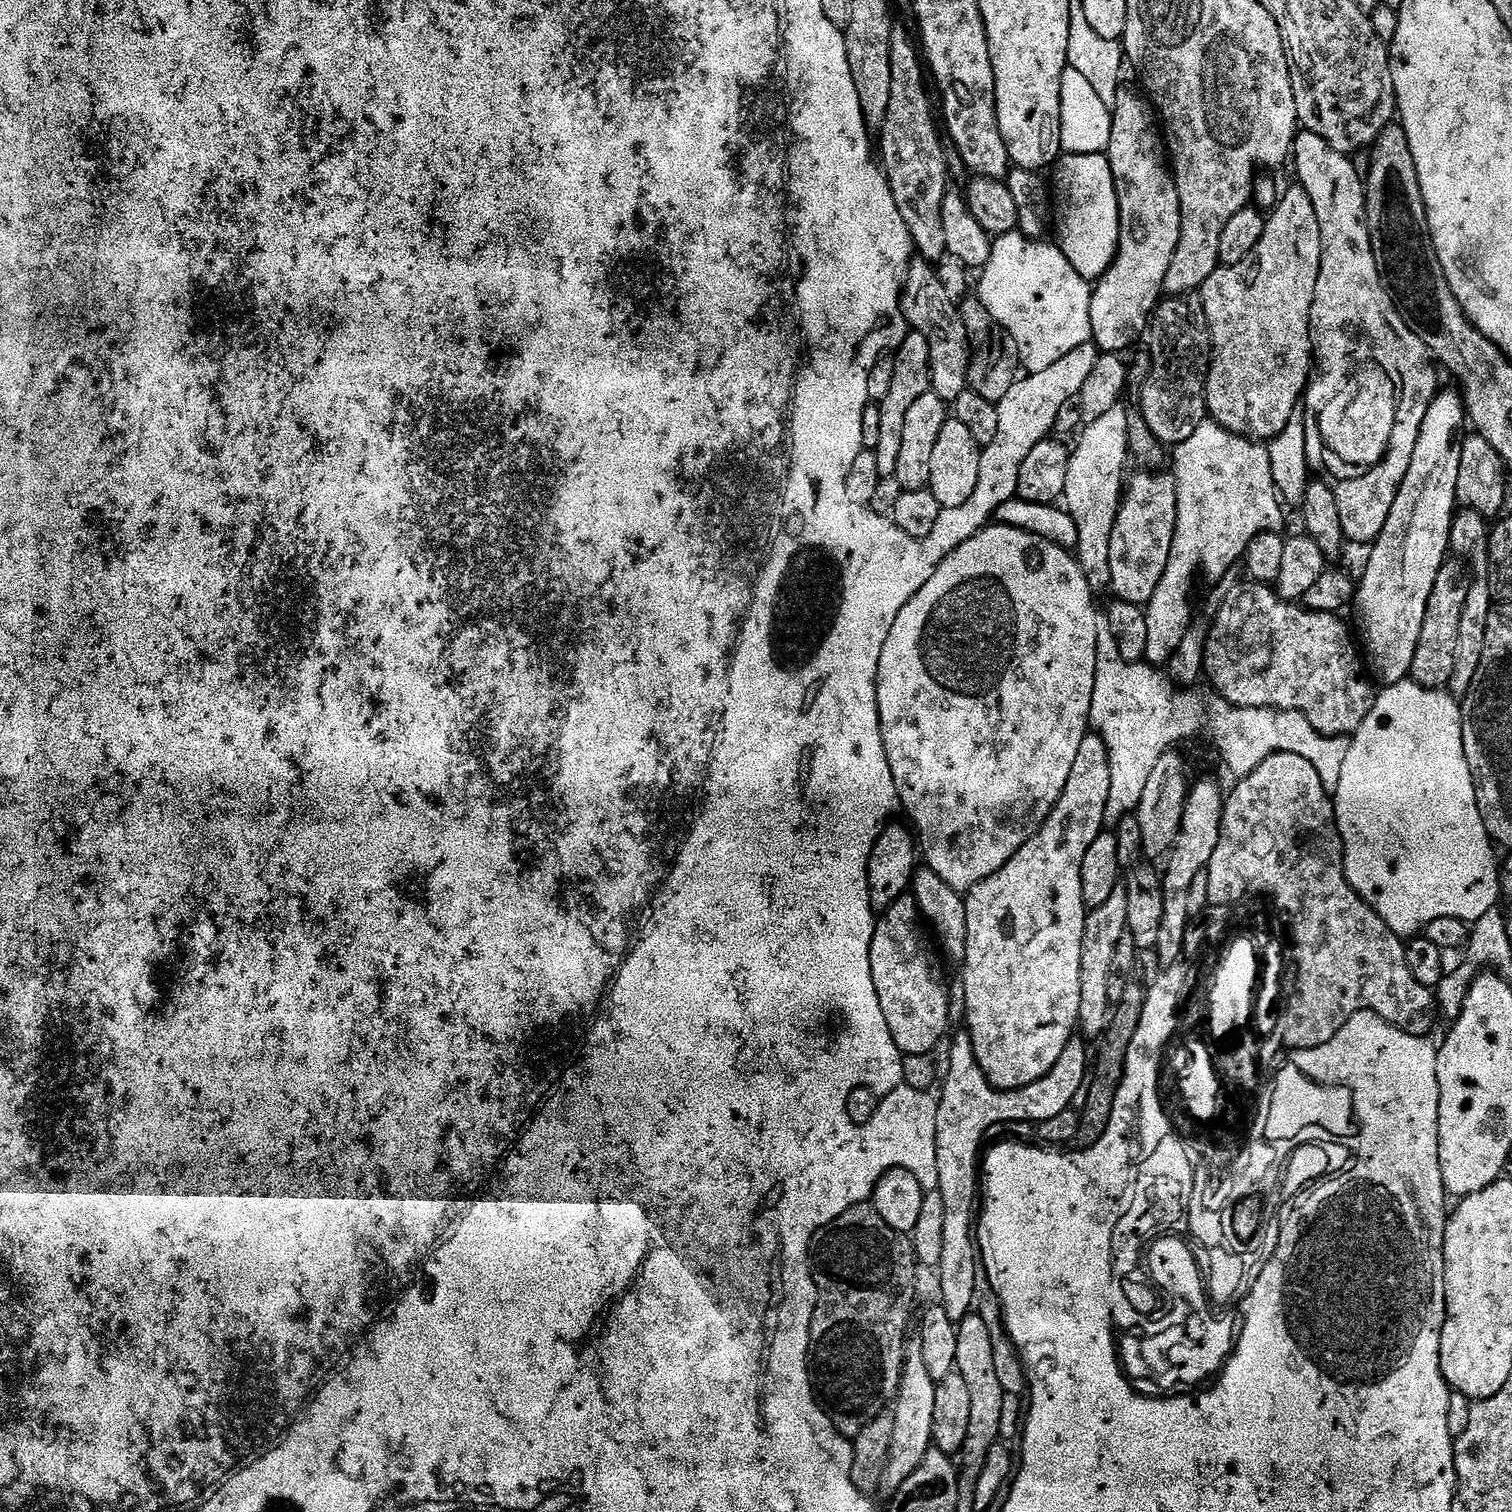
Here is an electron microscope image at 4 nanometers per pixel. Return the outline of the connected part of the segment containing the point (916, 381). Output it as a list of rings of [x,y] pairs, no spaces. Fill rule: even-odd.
[[[909,331],[899,348],[894,352],[894,378],[890,382],[890,394],[879,401],[880,425],[876,428],[874,451],[878,462],[880,477],[895,477],[898,466],[898,454],[902,450],[902,430],[906,427],[906,414],[922,394],[932,386],[932,347],[926,342],[924,333]]]

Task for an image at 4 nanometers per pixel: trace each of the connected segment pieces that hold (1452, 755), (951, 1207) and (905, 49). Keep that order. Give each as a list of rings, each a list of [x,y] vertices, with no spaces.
[[[1411,678],[1389,684],[1384,692],[1375,697],[1370,714],[1362,722],[1362,726],[1351,737],[1346,754],[1346,762],[1342,765],[1342,778],[1338,778],[1338,786],[1334,793],[1336,805],[1336,825],[1340,828],[1340,837],[1344,843],[1344,873],[1354,891],[1366,901],[1376,913],[1390,926],[1394,935],[1401,938],[1412,938],[1423,933],[1424,927],[1434,918],[1458,918],[1465,922],[1475,922],[1486,914],[1486,910],[1497,907],[1502,900],[1502,868],[1496,864],[1494,841],[1488,835],[1482,822],[1482,814],[1478,810],[1478,798],[1474,790],[1474,778],[1470,774],[1470,766],[1466,762],[1466,750],[1462,742],[1462,708],[1457,697],[1451,691],[1438,688],[1423,688]]]
[[[960,1030],[956,1037],[953,1035],[952,1049],[948,1052],[948,1073],[943,1073],[944,1093],[938,1096],[938,1130],[936,1131],[936,1149],[938,1150],[938,1182],[939,1192],[942,1194],[943,1205],[946,1208],[945,1226],[942,1237],[942,1256],[938,1267],[940,1273],[939,1303],[943,1304],[946,1314],[957,1322],[964,1319],[972,1312],[972,1299],[974,1298],[974,1274],[976,1273],[976,1261],[978,1259],[978,1244],[974,1239],[974,1216],[972,1211],[978,1208],[978,1180],[976,1184],[976,1172],[978,1176],[978,1161],[982,1156],[980,1143],[984,1135],[995,1124],[1007,1126],[1016,1120],[1045,1120],[1054,1118],[1054,1114],[1062,1114],[1067,1108],[1073,1107],[1081,1095],[1086,1084],[1086,1077],[1090,1072],[1090,1052],[1083,1048],[1079,1042],[1073,1042],[1062,1050],[1062,1058],[1050,1069],[1041,1080],[1035,1080],[1033,1084],[1027,1084],[1025,1088],[1001,1090],[994,1088],[984,1076],[980,1064],[976,1061],[972,1038],[967,1031]]]
[[[899,26],[893,27],[890,34],[890,94],[884,125],[879,128],[878,156],[882,161],[882,171],[888,178],[888,185],[894,194],[894,202],[898,206],[898,214],[902,214],[902,222],[906,222],[906,230],[910,234],[915,251],[929,262],[945,259],[948,256],[946,246],[946,230],[942,227],[942,202],[950,191],[950,173],[946,158],[946,144],[940,141],[941,129],[938,127],[938,116],[932,113],[932,100],[928,97],[928,88],[924,85],[926,68],[922,63],[921,53],[915,39],[908,37],[908,32]]]

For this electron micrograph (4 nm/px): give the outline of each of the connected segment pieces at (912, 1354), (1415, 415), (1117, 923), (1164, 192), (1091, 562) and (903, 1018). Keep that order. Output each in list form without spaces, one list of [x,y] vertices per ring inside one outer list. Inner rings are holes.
[[[918,1338],[907,1341],[904,1369],[900,1375],[900,1389],[896,1392],[894,1407],[890,1415],[894,1418],[894,1438],[890,1446],[890,1454],[884,1471],[883,1491],[895,1493],[896,1489],[918,1470],[918,1466],[926,1458],[933,1447],[932,1431],[934,1430],[934,1394],[937,1381],[930,1378],[930,1370],[926,1370],[926,1362],[922,1362],[922,1342]]]
[[[1303,130],[1296,133],[1294,164],[1295,160],[1299,187],[1310,194],[1314,214],[1318,214],[1318,230],[1322,230],[1322,262],[1318,286],[1314,286],[1314,302],[1310,306],[1314,375],[1302,397],[1306,458],[1309,469],[1330,486],[1334,498],[1338,498],[1338,514],[1342,514],[1345,537],[1351,543],[1353,540],[1368,546],[1382,534],[1386,518],[1390,518],[1390,506],[1394,506],[1394,498],[1398,498],[1402,478],[1406,478],[1406,470],[1410,470],[1410,458],[1414,458],[1414,446],[1428,409],[1425,401],[1430,396],[1428,383],[1432,380],[1434,357],[1422,338],[1406,326],[1376,265],[1361,169],[1359,172],[1345,153],[1331,148],[1318,134]],[[1400,404],[1409,407],[1409,420],[1400,420]]]
[[[1118,886],[1102,906],[1091,909],[1084,917],[1084,933],[1082,934],[1082,966],[1080,977],[1082,978],[1082,998],[1078,1002],[1078,1014],[1080,1022],[1079,1031],[1088,1036],[1099,1038],[1108,1028],[1112,1017],[1113,1004],[1110,1002],[1108,986],[1110,986],[1110,966],[1114,958],[1114,950],[1118,950],[1118,942],[1122,934],[1128,931],[1127,914],[1129,905],[1127,902],[1127,890],[1124,886]]]
[[[1121,86],[1116,92],[1116,107],[1111,109],[1112,133],[1106,155],[1118,194],[1120,249],[1117,250],[1114,262],[1108,267],[1106,274],[1095,281],[1090,302],[1092,340],[1104,354],[1124,354],[1139,336],[1141,339],[1145,335],[1152,313],[1165,295],[1166,270],[1170,270],[1170,258],[1174,258],[1178,250],[1178,238],[1182,230],[1178,190],[1169,157],[1166,155],[1166,141],[1158,127],[1158,116],[1153,105],[1137,92],[1128,86]]]
[[[1117,406],[1106,410],[1102,418],[1091,421],[1087,427],[1068,457],[1066,490],[1062,500],[1066,511],[1074,518],[1074,526],[1078,526],[1078,546],[1074,552],[1080,561],[1080,569],[1086,574],[1093,593],[1100,594],[1107,593],[1112,583],[1110,534],[1114,530],[1122,493],[1126,488],[1124,463],[1130,460],[1124,408]]]
[[[905,894],[877,919],[870,946],[870,974],[874,974],[874,990],[878,990],[878,1006],[882,1006],[882,1014],[886,1014],[886,1026],[890,1026],[890,1034],[904,1056],[932,1054],[939,1046],[940,1039],[944,1035],[945,1037],[949,1035],[948,988],[944,985],[944,972],[936,961],[937,949],[935,947],[932,949],[928,945],[923,931],[925,932],[922,927],[920,907],[911,894]]]

